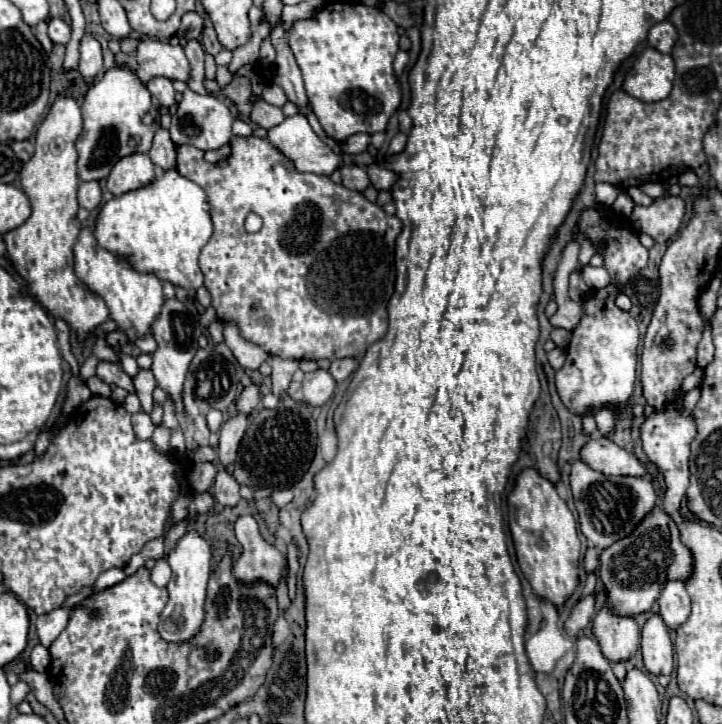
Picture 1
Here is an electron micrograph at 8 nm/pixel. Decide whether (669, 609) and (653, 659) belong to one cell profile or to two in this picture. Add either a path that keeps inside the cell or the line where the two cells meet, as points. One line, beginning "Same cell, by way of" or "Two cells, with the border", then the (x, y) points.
Two cells, with the border (656, 609), (657, 613), (660, 613), (662, 620), (664, 620), (664, 622), (666, 623), (666, 626), (668, 626), (668, 628), (671, 630)

